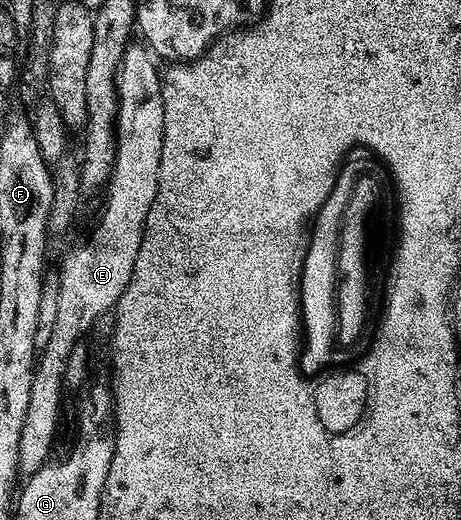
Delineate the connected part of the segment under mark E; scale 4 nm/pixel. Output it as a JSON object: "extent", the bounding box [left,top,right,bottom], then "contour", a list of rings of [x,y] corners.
{"extent":[16,43,164,477],"contour":[[[129,43],[121,55],[121,62],[116,71],[116,92],[120,96],[116,111],[116,161],[112,167],[112,177],[103,193],[104,209],[96,220],[88,240],[81,244],[73,243],[63,253],[64,265],[60,268],[58,279],[58,314],[54,318],[52,327],[47,333],[48,341],[43,341],[42,351],[36,361],[32,373],[30,386],[30,404],[26,406],[26,418],[22,422],[22,430],[18,438],[18,458],[16,459],[19,471],[25,477],[30,477],[42,467],[53,455],[52,442],[56,436],[56,426],[60,422],[60,390],[64,381],[64,367],[67,358],[74,352],[76,343],[83,338],[84,332],[92,328],[92,323],[99,316],[113,311],[126,286],[132,277],[134,262],[138,258],[140,243],[144,237],[144,223],[150,214],[150,206],[154,206],[154,198],[158,194],[158,170],[162,166],[162,142],[164,141],[164,103],[160,86],[162,72],[154,59],[153,53],[143,43]]]}

